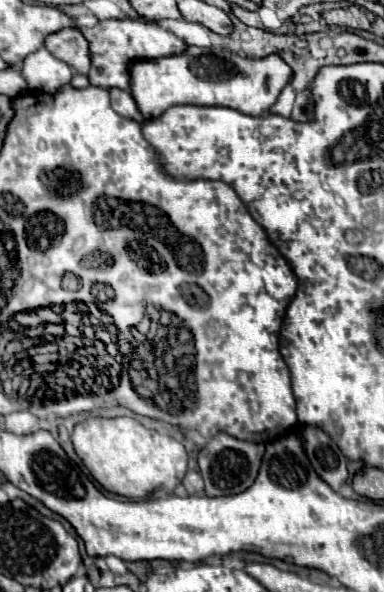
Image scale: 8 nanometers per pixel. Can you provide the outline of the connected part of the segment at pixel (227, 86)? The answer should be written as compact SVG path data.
M190 46L188 50L184 50L182 54L176 56L168 56L158 60L138 60L132 64L132 98L138 106L138 110L142 110L144 118L158 118L166 108L176 106L176 104L194 104L194 106L226 106L226 108L234 108L242 114L250 114L250 116L260 116L264 112L268 112L268 108L276 102L280 90L290 82L290 66L280 60L278 56L268 56L262 60L252 60L252 58L244 58L238 54L232 54L230 50L208 50L208 48L196 48Z

